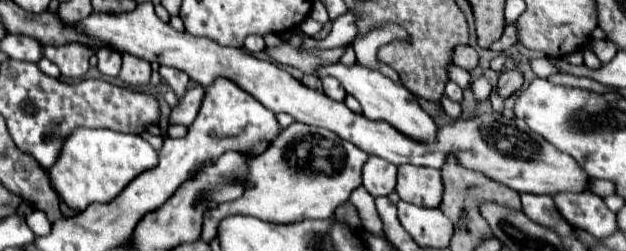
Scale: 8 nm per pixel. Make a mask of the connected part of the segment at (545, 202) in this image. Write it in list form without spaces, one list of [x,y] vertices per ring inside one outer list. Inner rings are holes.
[[[520,194],[524,214],[534,218],[534,222],[542,222],[542,226],[554,226],[558,234],[566,234],[566,230],[572,230],[562,216],[558,214],[554,202],[550,196],[538,196],[538,194]]]

